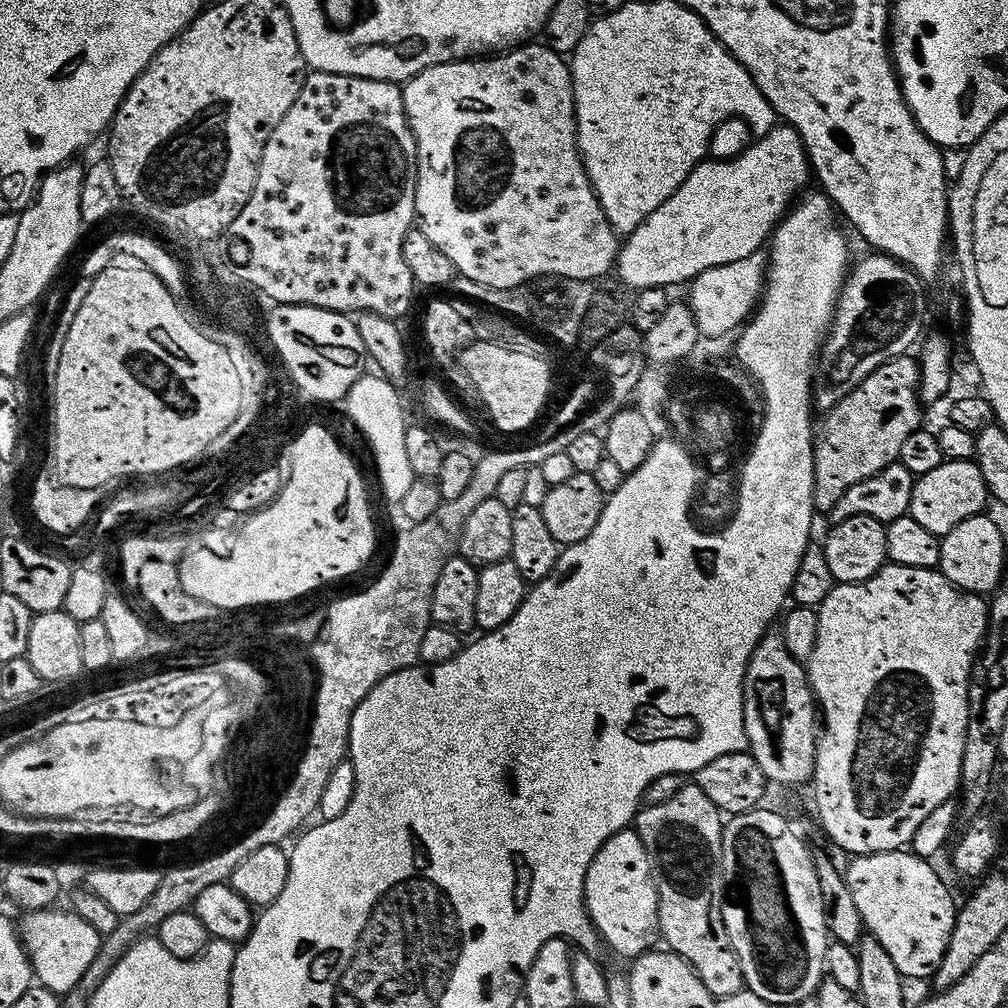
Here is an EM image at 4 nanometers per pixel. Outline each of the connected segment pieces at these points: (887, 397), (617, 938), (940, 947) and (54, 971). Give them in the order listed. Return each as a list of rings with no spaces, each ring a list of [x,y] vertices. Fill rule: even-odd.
[[[912,354],[895,356],[878,366],[842,402],[827,409],[824,425],[819,425],[812,445],[814,458],[814,486],[812,506],[817,513],[827,514],[862,478],[878,474],[882,466],[897,463],[902,442],[911,432],[922,427],[920,420],[920,366]]]
[[[635,830],[616,832],[600,847],[598,854],[594,854],[584,879],[584,904],[588,908],[588,916],[592,920],[593,926],[611,951],[613,948],[620,956],[635,958],[642,955],[643,952],[649,951],[655,945],[652,943],[658,940],[660,926],[656,877],[646,846]]]
[[[911,850],[899,852],[879,852],[869,856],[857,856],[847,861],[844,881],[850,886],[850,895],[854,897],[854,906],[862,918],[867,935],[874,937],[886,950],[905,979],[929,979],[936,972],[945,956],[950,934],[956,925],[957,901],[952,901],[952,892],[944,885],[944,880],[931,868],[929,861]]]
[[[60,906],[43,908],[37,912],[24,912],[22,918],[24,921],[19,921],[18,924],[20,941],[24,943],[24,951],[28,953],[28,959],[32,961],[32,975],[38,981],[39,987],[48,988],[57,994],[68,992],[70,986],[74,986],[74,982],[78,982],[78,978],[86,974],[90,962],[94,962],[94,958],[100,953],[102,937],[98,934],[98,930],[94,930],[90,922],[82,922],[82,918],[78,918],[76,912],[71,910],[63,912]]]

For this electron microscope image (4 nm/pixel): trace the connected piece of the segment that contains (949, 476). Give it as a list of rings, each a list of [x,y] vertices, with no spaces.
[[[944,459],[935,470],[929,470],[928,473],[916,477],[914,490],[910,494],[908,515],[914,518],[914,522],[926,526],[930,534],[942,538],[950,530],[954,530],[958,522],[966,522],[966,518],[981,515],[985,511],[984,503],[989,500],[987,484],[975,459]]]

